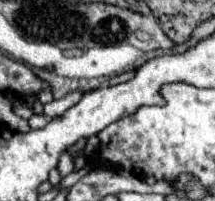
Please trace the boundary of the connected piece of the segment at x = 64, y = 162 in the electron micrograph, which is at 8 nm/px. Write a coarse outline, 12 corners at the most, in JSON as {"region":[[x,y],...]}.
{"region":[[62,153],[58,169],[66,177],[74,171],[72,153]]}

